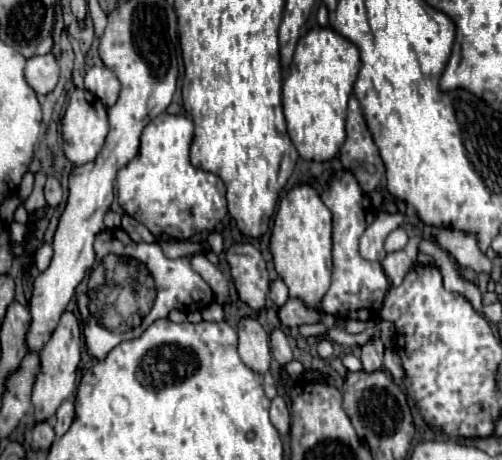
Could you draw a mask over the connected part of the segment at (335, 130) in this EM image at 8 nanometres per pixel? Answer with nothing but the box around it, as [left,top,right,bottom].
[282,28,360,162]

